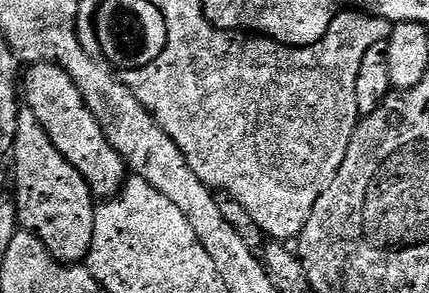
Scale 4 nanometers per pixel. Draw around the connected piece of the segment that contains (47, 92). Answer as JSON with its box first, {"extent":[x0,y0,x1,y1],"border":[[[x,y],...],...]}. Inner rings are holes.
{"extent":[23,62,128,199],"border":[[[34,62],[28,69],[26,77],[25,74],[23,77],[23,89],[27,91],[26,106],[35,112],[35,117],[43,124],[60,154],[83,175],[93,195],[99,199],[116,197],[128,180],[128,166],[103,135],[102,127],[72,77],[57,64],[49,62]]]}

